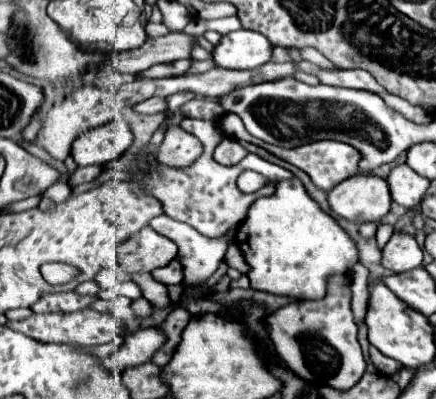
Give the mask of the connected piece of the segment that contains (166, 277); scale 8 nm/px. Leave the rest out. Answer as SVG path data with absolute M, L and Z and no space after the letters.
M172 260L166 268L158 268L158 270L154 270L152 276L154 276L158 282L166 284L166 286L170 286L170 284L180 284L180 282L184 280L182 264L180 264L178 260Z

